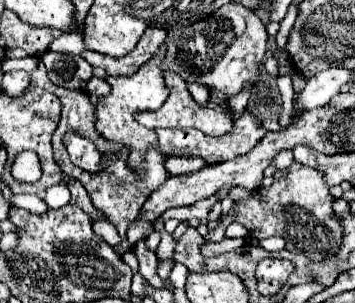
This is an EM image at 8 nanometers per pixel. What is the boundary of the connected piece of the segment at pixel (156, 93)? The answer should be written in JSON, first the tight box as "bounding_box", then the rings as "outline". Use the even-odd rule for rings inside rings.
{"bounding_box":[96,57,168,171],"outline":[[[152,57],[150,61],[146,61],[142,65],[142,69],[138,69],[138,73],[130,75],[130,77],[106,77],[106,83],[110,85],[110,93],[98,97],[96,103],[96,129],[102,137],[110,139],[110,141],[122,141],[126,147],[130,147],[130,169],[140,171],[140,163],[144,161],[144,153],[150,145],[158,147],[156,141],[156,133],[152,133],[150,129],[142,127],[140,123],[136,123],[134,113],[138,111],[150,111],[150,109],[158,109],[168,93],[166,93],[166,85],[162,79],[162,71],[158,69],[160,59]]]}

